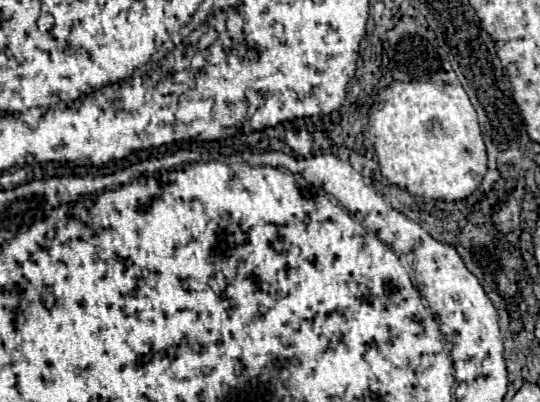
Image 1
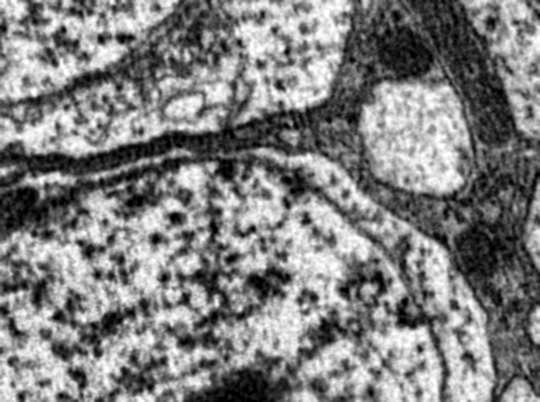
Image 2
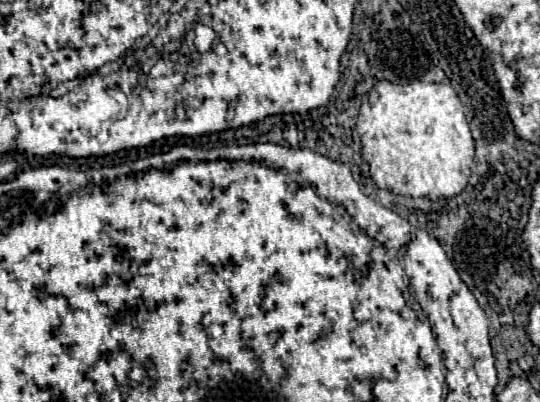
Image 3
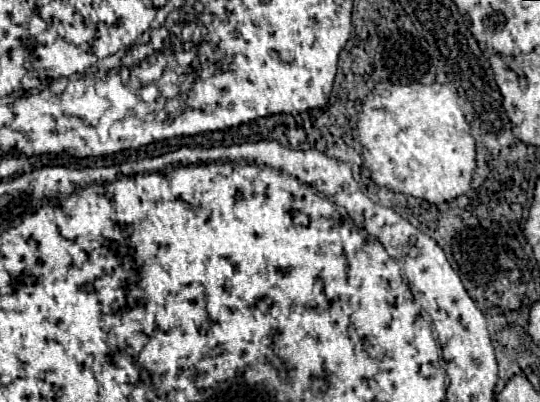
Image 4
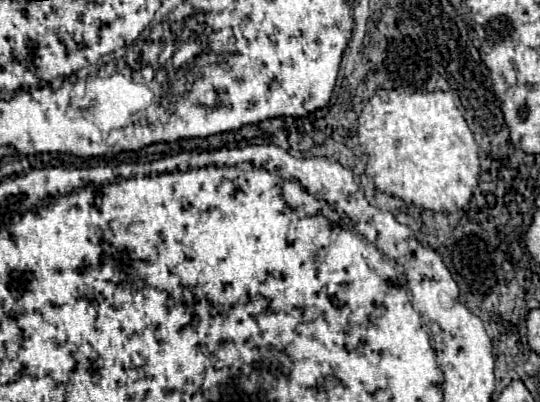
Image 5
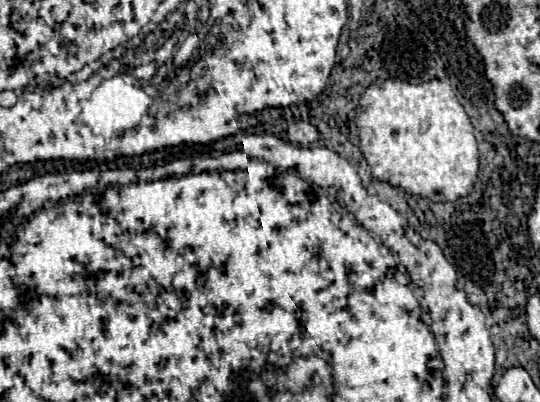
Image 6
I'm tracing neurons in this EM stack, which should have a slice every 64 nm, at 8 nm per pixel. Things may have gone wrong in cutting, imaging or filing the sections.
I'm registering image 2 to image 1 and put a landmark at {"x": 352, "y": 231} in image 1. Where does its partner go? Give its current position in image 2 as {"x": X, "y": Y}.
{"x": 341, "y": 226}

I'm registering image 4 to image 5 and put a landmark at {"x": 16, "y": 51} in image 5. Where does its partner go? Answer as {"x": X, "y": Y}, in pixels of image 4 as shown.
{"x": 14, "y": 51}

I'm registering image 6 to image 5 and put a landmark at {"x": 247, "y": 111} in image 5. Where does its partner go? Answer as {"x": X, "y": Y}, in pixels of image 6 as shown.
{"x": 244, "y": 102}

